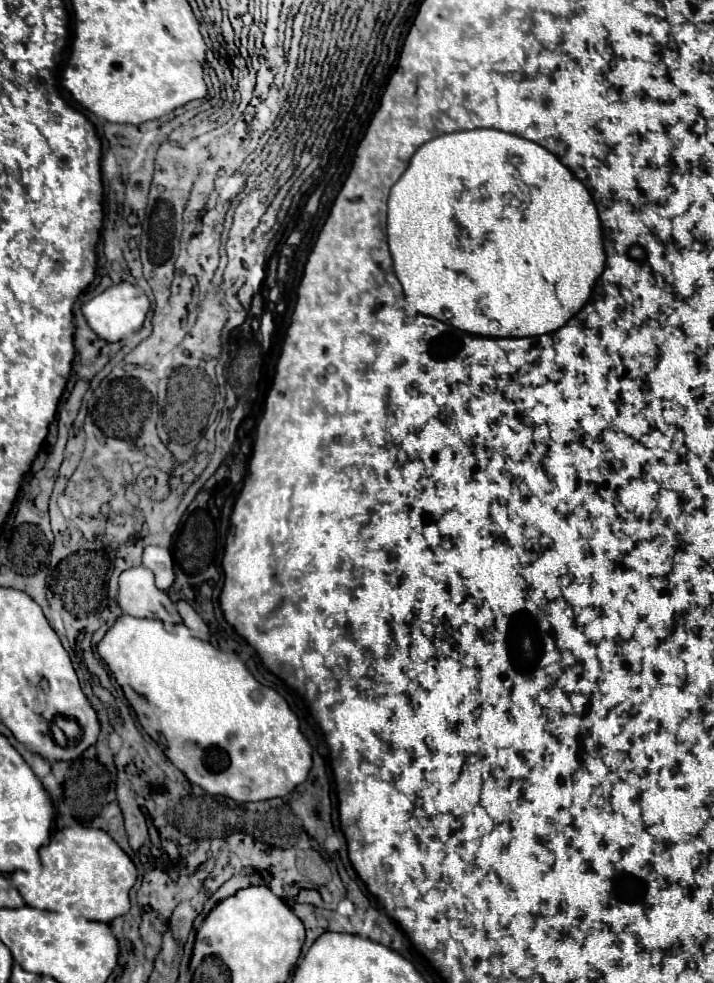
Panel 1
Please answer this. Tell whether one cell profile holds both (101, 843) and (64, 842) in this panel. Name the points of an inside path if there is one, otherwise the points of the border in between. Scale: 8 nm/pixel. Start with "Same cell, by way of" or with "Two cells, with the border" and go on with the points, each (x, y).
Same cell, by way of (83, 838)

